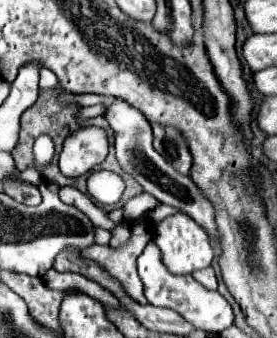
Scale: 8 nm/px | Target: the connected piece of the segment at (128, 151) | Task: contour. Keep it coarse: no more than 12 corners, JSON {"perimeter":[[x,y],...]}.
{"perimeter":[[124,99],[106,105],[120,167],[214,237],[214,207],[152,147]]}

